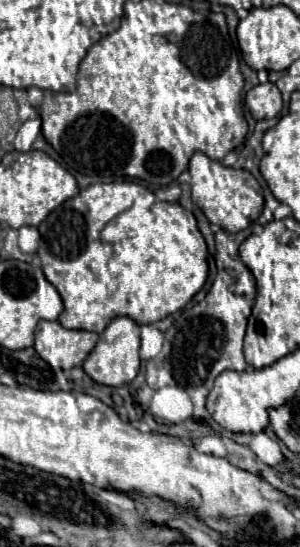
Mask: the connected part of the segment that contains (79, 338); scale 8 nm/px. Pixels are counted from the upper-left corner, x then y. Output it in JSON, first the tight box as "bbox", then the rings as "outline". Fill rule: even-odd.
{"bbox":[34,321,98,369],"outline":[[[40,321],[36,325],[34,349],[52,367],[72,369],[82,365],[94,349],[98,333],[82,329],[66,329],[58,321]]]}

